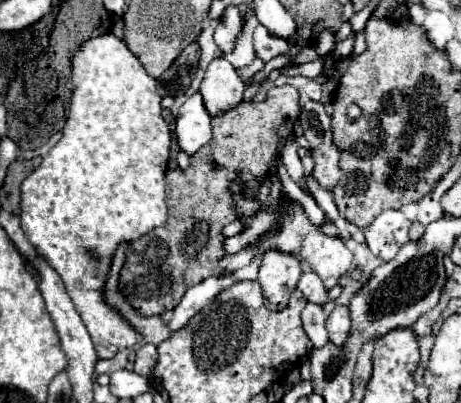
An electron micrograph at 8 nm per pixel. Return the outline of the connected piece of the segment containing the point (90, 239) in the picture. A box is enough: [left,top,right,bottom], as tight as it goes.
[20,32,170,358]

